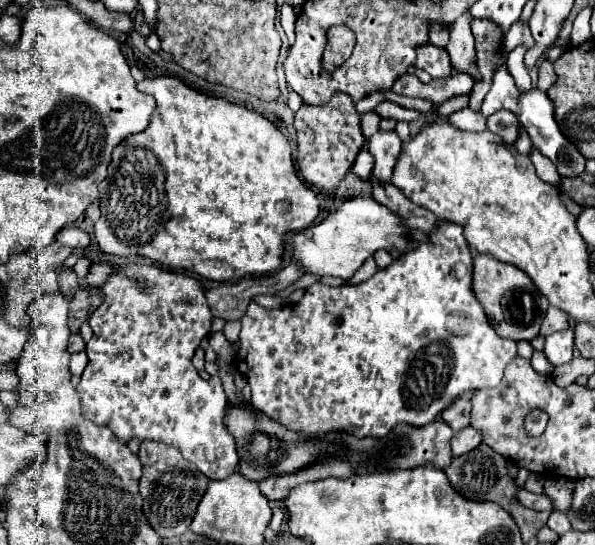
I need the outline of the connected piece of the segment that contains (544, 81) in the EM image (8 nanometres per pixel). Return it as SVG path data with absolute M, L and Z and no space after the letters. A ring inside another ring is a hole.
M544 60L539 66L537 87L547 91L557 80L557 75L552 62Z

